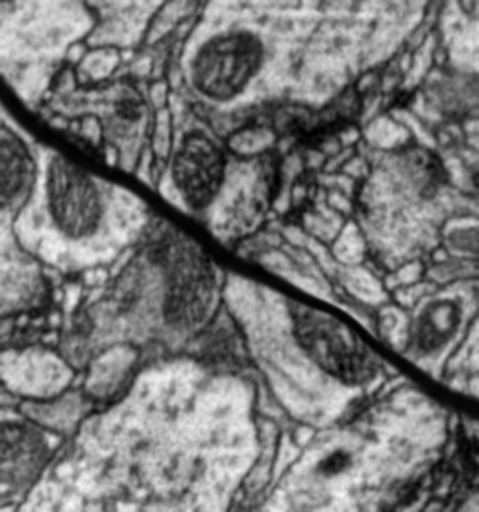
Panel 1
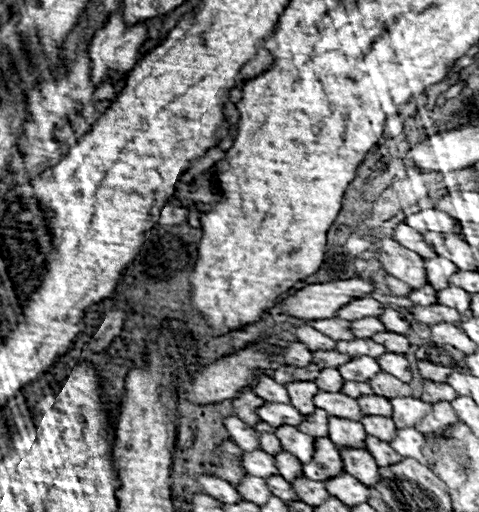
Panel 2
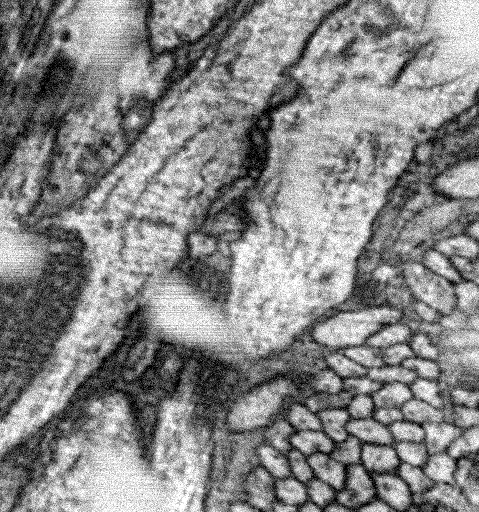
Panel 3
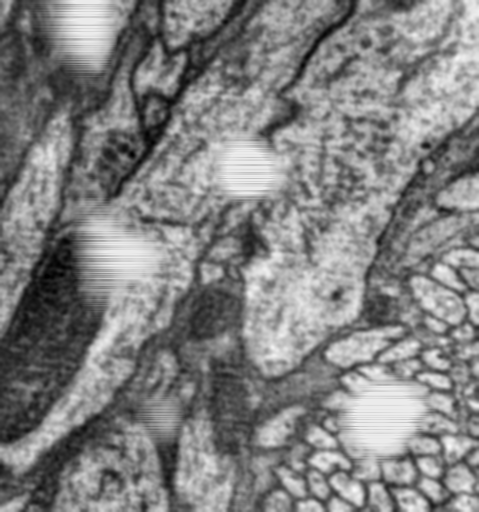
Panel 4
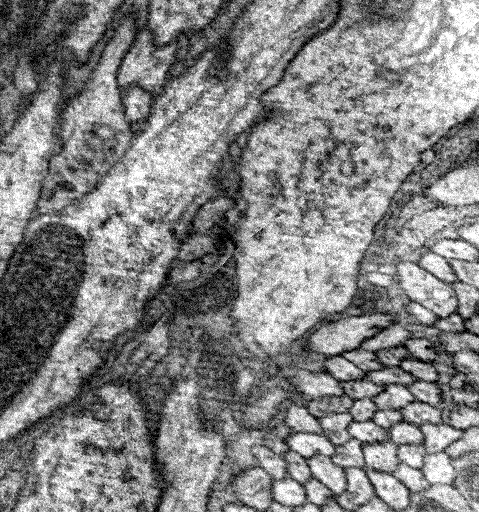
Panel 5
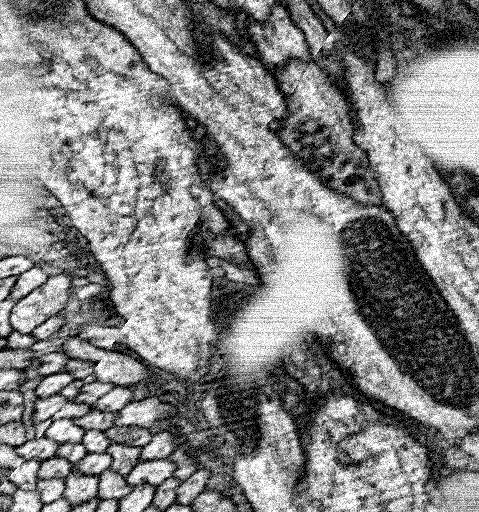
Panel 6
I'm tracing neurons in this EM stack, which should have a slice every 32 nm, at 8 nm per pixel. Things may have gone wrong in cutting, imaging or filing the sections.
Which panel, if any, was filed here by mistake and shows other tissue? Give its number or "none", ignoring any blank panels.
1

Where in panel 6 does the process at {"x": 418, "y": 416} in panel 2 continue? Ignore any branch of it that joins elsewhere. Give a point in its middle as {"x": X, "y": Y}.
{"x": 23, "y": 474}

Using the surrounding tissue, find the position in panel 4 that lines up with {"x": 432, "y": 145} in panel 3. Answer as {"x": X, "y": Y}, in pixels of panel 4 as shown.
{"x": 435, "y": 158}

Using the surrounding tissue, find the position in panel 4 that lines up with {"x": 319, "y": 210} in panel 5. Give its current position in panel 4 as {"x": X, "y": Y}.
{"x": 323, "y": 226}

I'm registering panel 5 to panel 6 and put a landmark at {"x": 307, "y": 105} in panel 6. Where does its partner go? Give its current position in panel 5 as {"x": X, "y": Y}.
{"x": 106, "y": 109}

